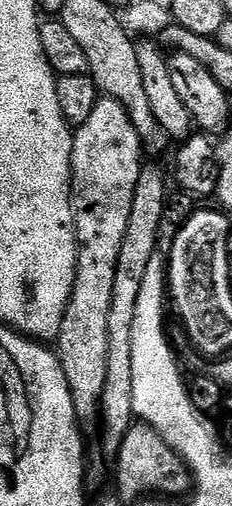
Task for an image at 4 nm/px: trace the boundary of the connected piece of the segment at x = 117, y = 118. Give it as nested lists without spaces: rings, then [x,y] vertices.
[[[105,96],[99,97],[96,108],[92,108],[92,116],[88,116],[88,120],[84,120],[84,124],[73,131],[73,136],[72,160],[70,161],[70,203],[74,206],[74,231],[78,241],[78,263],[76,264],[76,280],[72,288],[70,303],[66,305],[64,320],[60,324],[60,332],[56,339],[56,353],[58,359],[62,361],[64,376],[68,380],[68,388],[72,392],[74,411],[78,413],[79,419],[86,420],[93,414],[95,417],[99,413],[98,405],[104,392],[104,372],[106,371],[104,363],[108,356],[108,307],[112,304],[112,284],[116,281],[116,260],[120,256],[120,244],[124,241],[124,232],[128,228],[128,215],[132,213],[132,196],[136,192],[136,180],[140,180],[140,172],[144,165],[144,159],[142,159],[144,140],[139,137],[124,107],[115,98]]]

